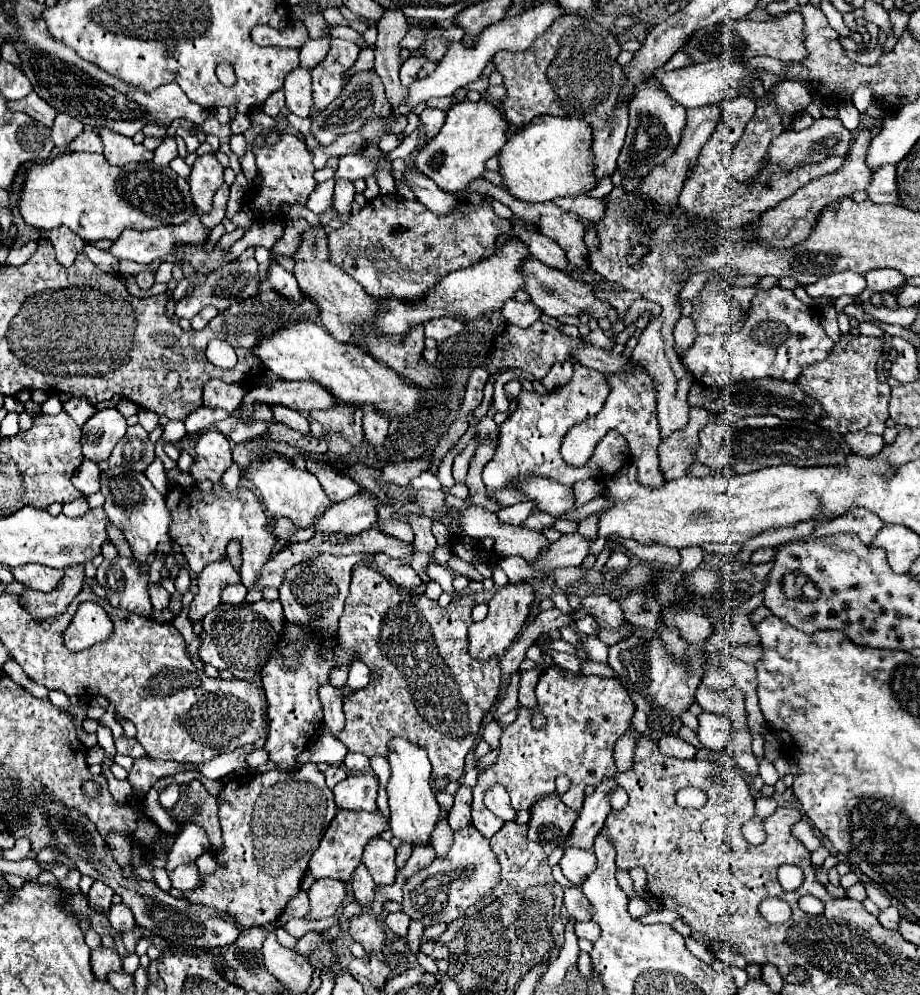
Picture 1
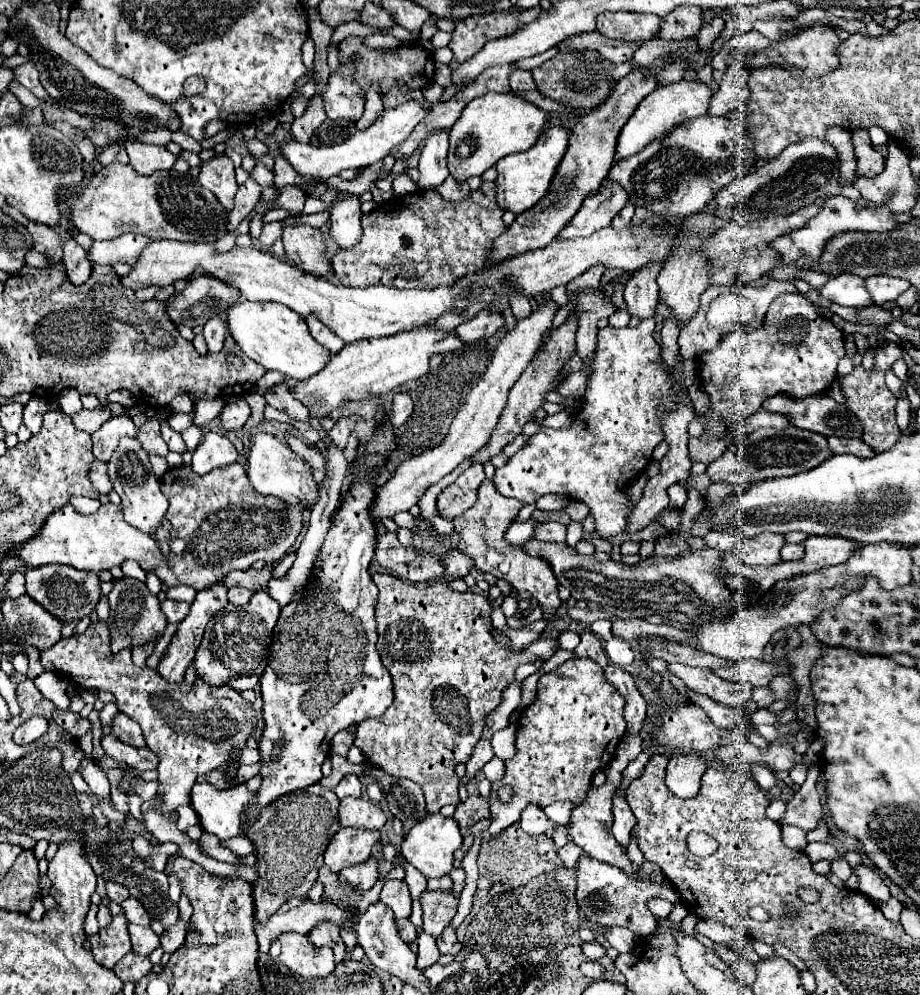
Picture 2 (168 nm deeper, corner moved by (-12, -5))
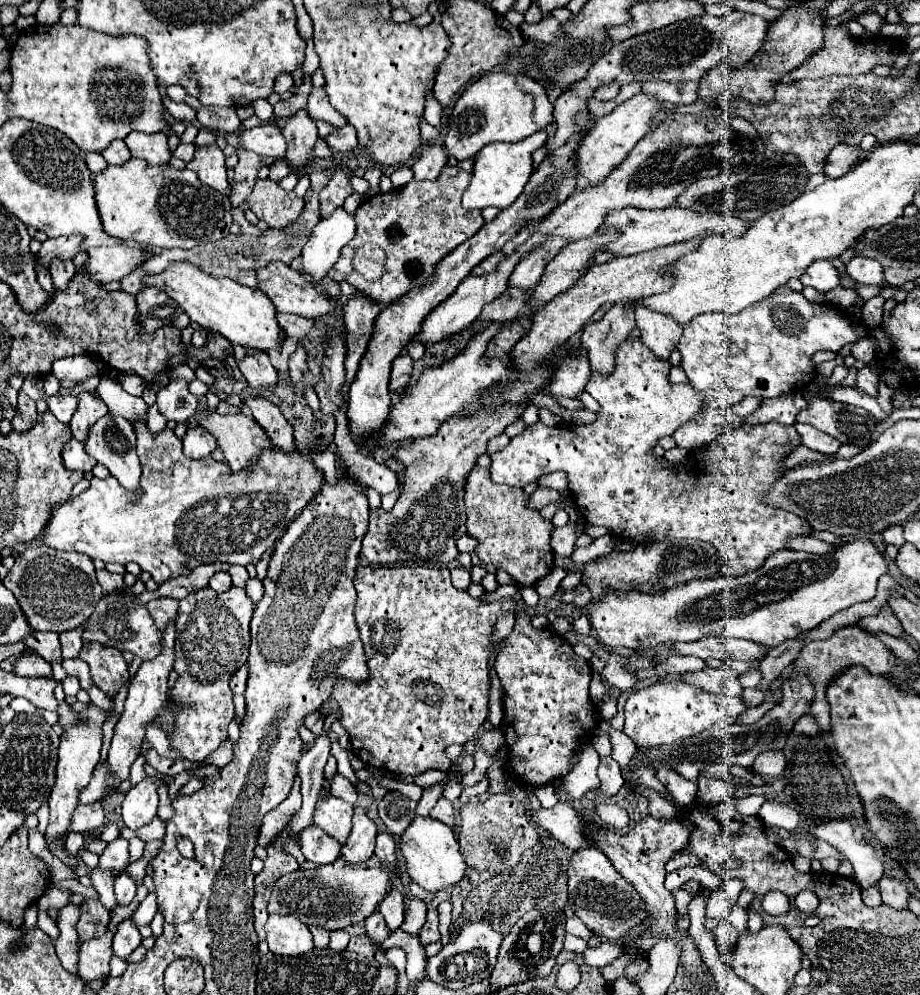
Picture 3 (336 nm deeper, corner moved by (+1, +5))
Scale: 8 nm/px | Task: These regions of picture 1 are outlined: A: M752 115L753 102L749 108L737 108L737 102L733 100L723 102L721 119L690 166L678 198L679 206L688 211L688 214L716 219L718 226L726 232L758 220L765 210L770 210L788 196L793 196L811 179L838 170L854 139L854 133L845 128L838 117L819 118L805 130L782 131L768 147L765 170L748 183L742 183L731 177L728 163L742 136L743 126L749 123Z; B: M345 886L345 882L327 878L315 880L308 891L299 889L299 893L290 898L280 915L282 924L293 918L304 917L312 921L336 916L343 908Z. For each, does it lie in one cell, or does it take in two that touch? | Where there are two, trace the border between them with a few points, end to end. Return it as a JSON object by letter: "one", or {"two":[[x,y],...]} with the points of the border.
{"A":{"two":[[843,157],[836,155],[819,161],[799,162],[790,170],[775,162],[767,163]]},"B":{"two":[[308,891],[307,901],[309,909],[303,916]]}}

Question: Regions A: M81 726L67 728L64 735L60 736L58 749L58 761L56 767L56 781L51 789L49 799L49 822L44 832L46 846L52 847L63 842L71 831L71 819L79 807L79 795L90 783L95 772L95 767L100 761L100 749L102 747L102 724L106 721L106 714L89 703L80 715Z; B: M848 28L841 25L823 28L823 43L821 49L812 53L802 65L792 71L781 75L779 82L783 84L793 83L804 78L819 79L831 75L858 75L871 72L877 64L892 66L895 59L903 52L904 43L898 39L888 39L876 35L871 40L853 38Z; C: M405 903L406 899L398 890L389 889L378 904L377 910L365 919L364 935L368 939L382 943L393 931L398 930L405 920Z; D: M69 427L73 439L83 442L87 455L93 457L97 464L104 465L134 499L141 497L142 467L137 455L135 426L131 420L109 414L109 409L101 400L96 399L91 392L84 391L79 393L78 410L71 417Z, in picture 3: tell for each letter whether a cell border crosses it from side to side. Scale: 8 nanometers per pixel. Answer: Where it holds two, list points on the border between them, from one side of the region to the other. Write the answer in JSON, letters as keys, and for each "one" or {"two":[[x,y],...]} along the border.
{"A":"one","B":"one","C":{"two":[[376,910],[383,916],[386,925],[392,931]]},"D":{"two":[[108,414],[102,416],[90,428],[88,435],[82,441]]}}

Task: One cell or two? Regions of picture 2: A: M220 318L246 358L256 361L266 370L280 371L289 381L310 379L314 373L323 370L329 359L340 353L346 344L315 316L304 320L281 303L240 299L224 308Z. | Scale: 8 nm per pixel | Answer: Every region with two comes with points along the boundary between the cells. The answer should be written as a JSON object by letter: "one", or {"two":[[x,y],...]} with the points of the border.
{"A":{"two":[[306,320],[305,322],[310,334],[332,355]]}}

